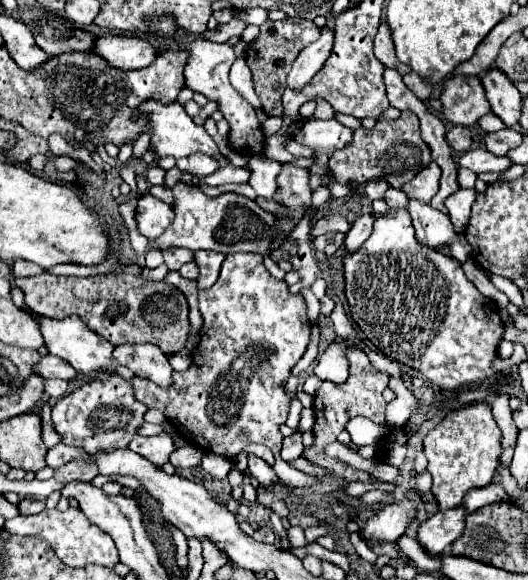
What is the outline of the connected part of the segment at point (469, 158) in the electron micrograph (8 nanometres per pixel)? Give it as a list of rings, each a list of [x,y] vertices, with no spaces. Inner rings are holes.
[[[486,148],[468,150],[458,158],[460,168],[468,168],[476,174],[480,172],[504,172],[512,162],[508,162],[508,156],[496,156],[490,154]]]

